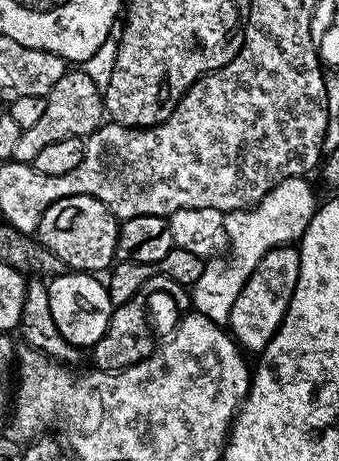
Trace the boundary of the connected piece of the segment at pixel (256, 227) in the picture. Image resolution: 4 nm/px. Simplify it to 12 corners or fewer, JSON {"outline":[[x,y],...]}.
{"outline":[[284,179],[225,214],[228,259],[191,286],[197,314],[227,326],[270,249],[303,237],[318,209],[308,181]]}

